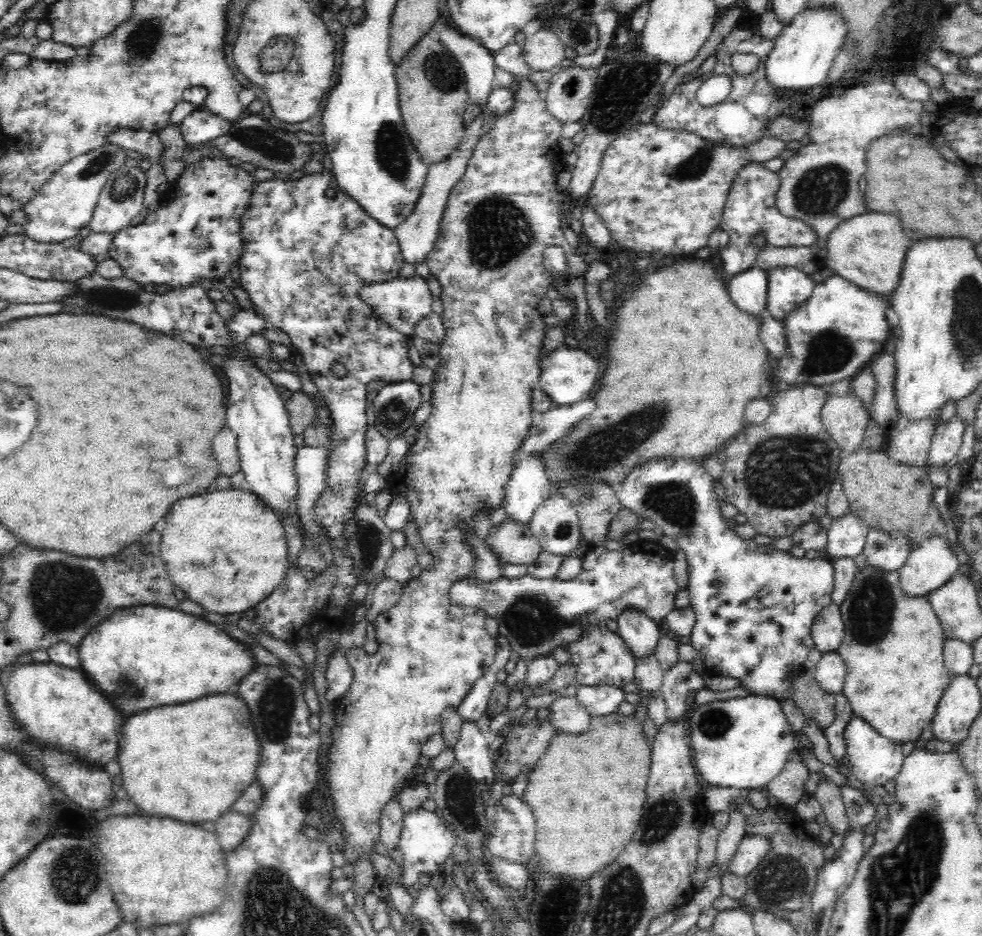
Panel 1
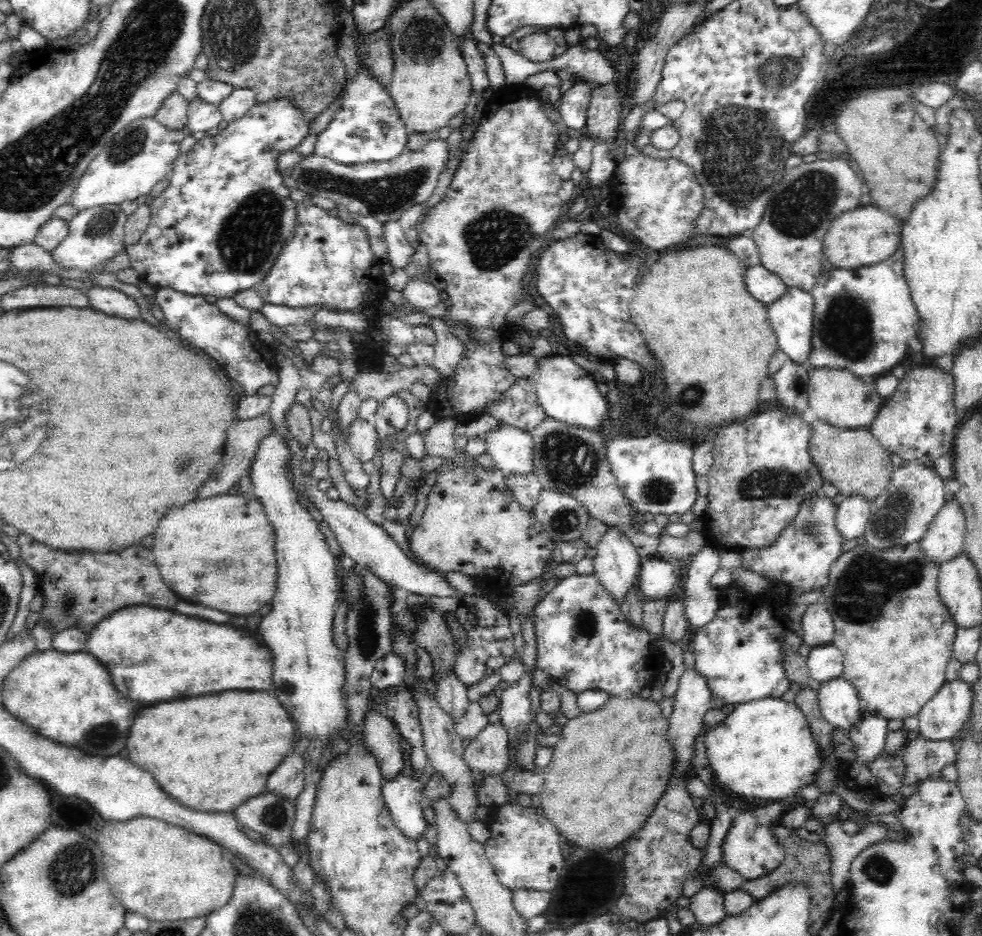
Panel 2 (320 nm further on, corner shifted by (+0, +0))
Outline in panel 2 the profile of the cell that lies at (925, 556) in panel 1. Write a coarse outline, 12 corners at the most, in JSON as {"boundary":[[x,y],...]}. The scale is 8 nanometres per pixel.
{"boundary":[[944,502],[919,541],[927,562],[964,552],[965,512]]}

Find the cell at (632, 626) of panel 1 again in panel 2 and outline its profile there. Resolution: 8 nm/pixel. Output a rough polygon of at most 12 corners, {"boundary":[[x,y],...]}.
{"boundary":[[608,524],[593,567],[614,602],[637,583],[641,558]]}

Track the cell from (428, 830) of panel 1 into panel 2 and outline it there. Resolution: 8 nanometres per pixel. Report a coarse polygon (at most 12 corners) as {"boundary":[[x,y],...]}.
{"boundary":[[396,774],[382,780],[393,823],[414,841],[426,830],[421,782]]}

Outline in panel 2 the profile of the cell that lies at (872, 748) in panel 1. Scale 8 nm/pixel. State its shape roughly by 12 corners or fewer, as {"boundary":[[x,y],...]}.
{"boundary":[[843,677],[816,686],[835,730],[861,720],[861,700]]}

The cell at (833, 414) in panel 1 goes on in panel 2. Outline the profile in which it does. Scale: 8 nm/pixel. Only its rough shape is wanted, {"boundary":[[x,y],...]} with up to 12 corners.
{"boundary":[[808,368],[818,419],[867,428],[884,402],[875,383],[844,368]]}

